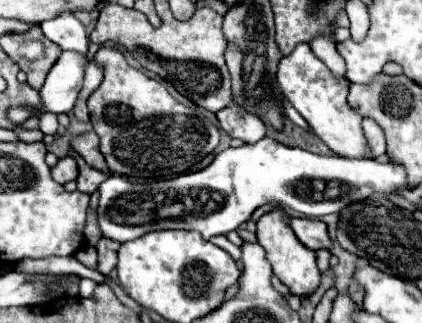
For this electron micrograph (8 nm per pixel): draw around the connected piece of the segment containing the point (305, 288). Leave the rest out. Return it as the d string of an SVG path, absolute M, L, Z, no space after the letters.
M276 208L268 214L264 214L256 226L256 238L262 244L262 248L266 250L266 258L274 270L274 276L278 276L290 288L292 294L304 296L304 294L310 294L312 290L316 290L320 284L320 272L316 266L316 252L308 250L296 238L296 234L292 232L292 226L288 224L288 218L290 218L290 214L284 208Z

